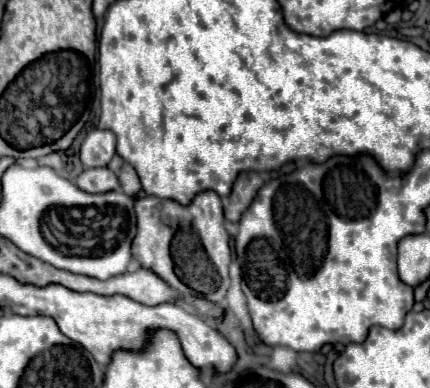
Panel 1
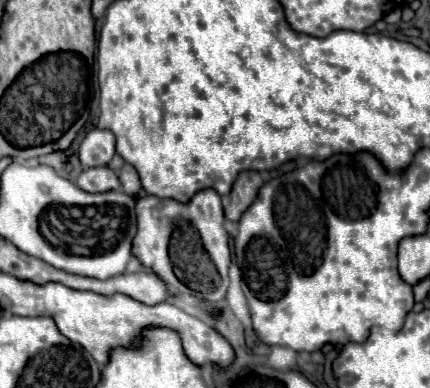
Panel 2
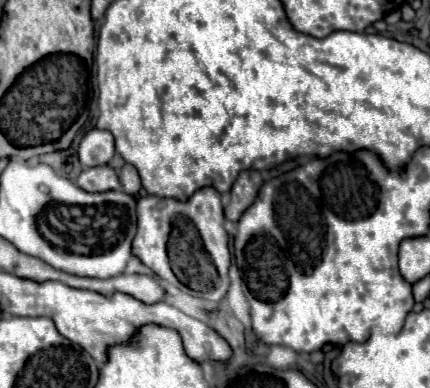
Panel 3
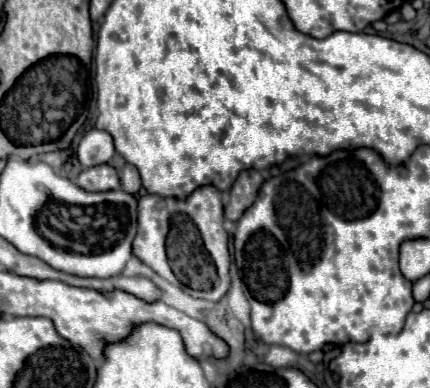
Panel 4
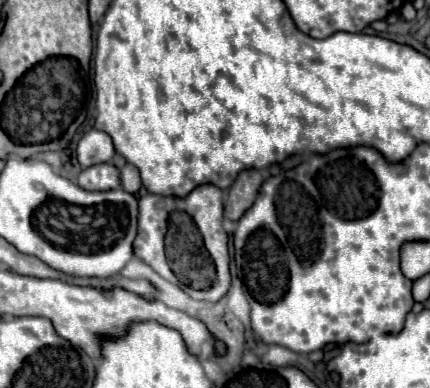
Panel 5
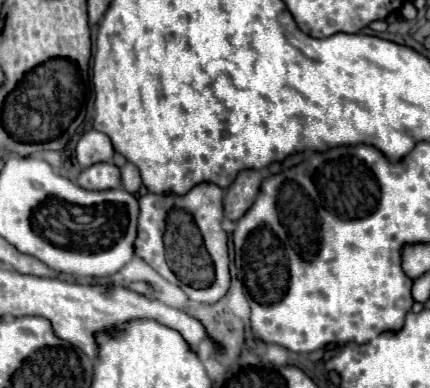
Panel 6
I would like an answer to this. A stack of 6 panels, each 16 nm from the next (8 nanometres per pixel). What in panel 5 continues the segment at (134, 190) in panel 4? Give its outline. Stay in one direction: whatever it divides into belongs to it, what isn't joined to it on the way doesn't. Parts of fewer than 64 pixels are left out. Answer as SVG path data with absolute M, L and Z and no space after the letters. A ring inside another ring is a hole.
M126 164L122 170L120 170L120 180L122 180L122 188L130 194L136 194L142 186L140 182L140 174L138 174L138 168L132 166L132 164Z

